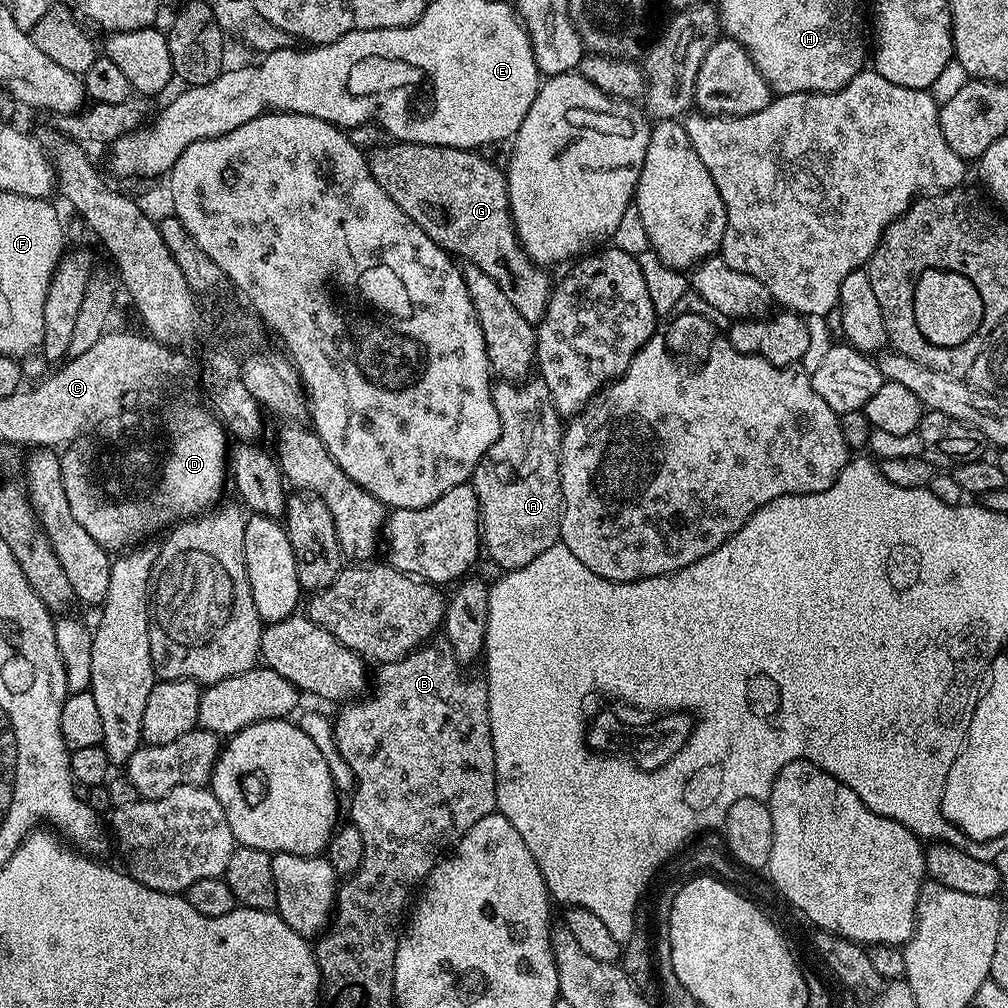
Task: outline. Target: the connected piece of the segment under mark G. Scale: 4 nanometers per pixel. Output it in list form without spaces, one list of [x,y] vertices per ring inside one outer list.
[[[399,142],[389,143],[389,148],[380,148],[376,153],[371,153],[370,163],[372,165],[372,176],[378,182],[378,186],[382,186],[382,190],[386,190],[386,194],[390,194],[390,198],[394,198],[394,202],[398,202],[398,206],[405,212],[415,224],[422,226],[422,230],[426,233],[434,243],[445,252],[453,257],[459,258],[464,264],[473,264],[478,266],[478,270],[482,270],[485,274],[490,274],[490,278],[494,278],[494,282],[498,282],[499,288],[505,292],[506,298],[510,298],[511,304],[518,309],[518,314],[522,314],[522,318],[526,318],[526,322],[530,322],[534,326],[544,319],[544,311],[548,305],[548,297],[552,295],[554,289],[553,281],[548,281],[548,276],[543,267],[534,263],[529,256],[524,253],[524,247],[520,244],[520,239],[516,237],[516,227],[512,225],[512,215],[510,214],[510,206],[508,205],[508,178],[503,171],[500,172],[491,164],[490,161],[476,150],[467,148],[442,148],[434,146],[426,146],[425,144],[402,144]]]

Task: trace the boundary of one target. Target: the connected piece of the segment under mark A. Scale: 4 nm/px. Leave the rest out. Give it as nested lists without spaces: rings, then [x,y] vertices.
[[[529,378],[523,382],[500,382],[492,389],[494,406],[500,419],[500,433],[482,458],[471,478],[480,503],[482,548],[500,570],[511,570],[534,562],[538,554],[550,550],[560,540],[560,438],[562,417],[548,398],[546,382]]]

